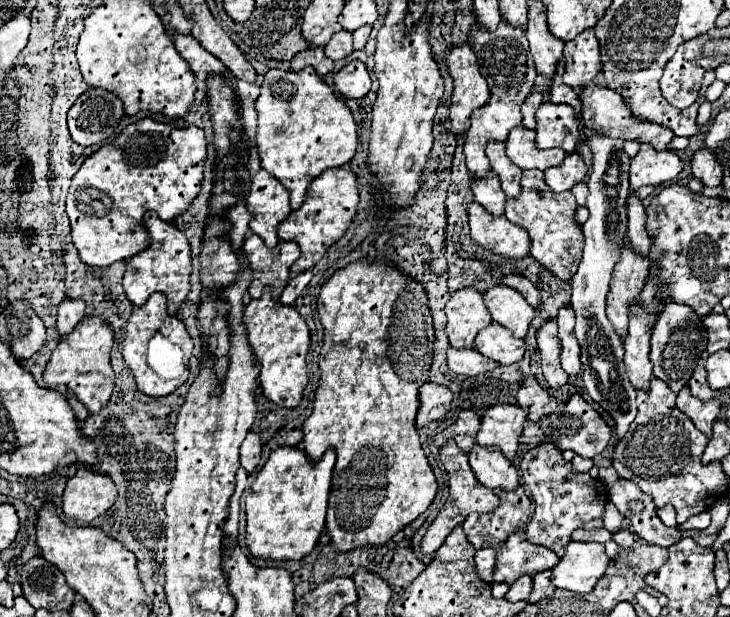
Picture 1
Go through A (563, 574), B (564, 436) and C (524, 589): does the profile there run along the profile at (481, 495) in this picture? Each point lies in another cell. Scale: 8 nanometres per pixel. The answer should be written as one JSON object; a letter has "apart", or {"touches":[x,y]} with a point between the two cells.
{"A":"apart","B":"apart","C":"apart"}

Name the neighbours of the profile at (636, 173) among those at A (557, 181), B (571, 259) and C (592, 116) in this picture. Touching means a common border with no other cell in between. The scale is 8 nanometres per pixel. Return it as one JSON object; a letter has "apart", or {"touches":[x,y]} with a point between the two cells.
{"A":"apart","B":"apart","C":{"touches":[652,146]}}

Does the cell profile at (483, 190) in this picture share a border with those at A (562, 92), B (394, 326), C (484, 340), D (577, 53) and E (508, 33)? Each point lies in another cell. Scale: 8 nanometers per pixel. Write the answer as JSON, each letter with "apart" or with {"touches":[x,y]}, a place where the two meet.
{"A":"apart","B":"apart","C":"apart","D":"apart","E":{"touches":[481,177]}}

